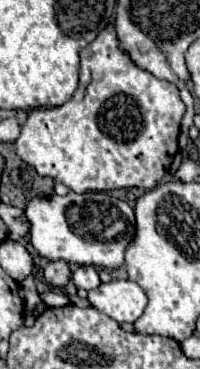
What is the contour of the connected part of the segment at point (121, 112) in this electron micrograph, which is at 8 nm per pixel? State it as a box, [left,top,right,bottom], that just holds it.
[16,24,184,194]

